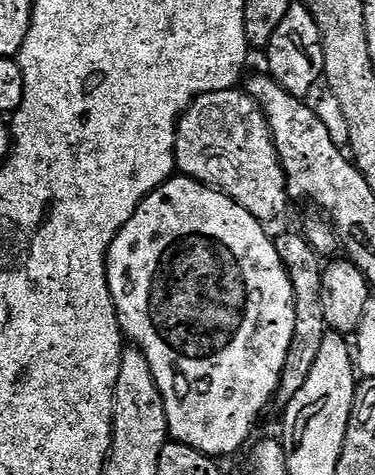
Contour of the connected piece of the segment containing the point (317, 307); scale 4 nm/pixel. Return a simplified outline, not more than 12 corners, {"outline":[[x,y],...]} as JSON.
{"outline":[[304,234],[276,236],[295,297],[295,333],[277,386],[303,389],[327,330],[322,256]]}

